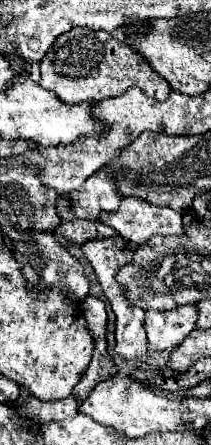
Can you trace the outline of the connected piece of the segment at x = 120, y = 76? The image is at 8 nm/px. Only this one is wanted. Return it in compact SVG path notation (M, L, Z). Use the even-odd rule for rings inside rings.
M74 27L62 33L46 57L40 61L40 85L66 105L78 105L82 101L102 101L108 97L122 95L128 87L140 87L148 97L156 101L166 101L170 87L164 77L160 77L130 45L114 39L106 31Z

